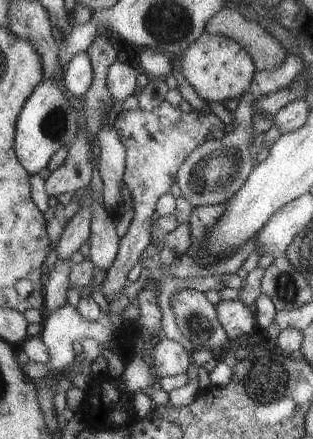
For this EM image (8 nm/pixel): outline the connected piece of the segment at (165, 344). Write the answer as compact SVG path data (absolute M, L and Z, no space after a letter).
M164 338L153 347L153 365L149 371L157 381L153 383L156 389L160 388L160 380L166 376L179 375L187 372L191 364L191 352L183 344L175 340Z

